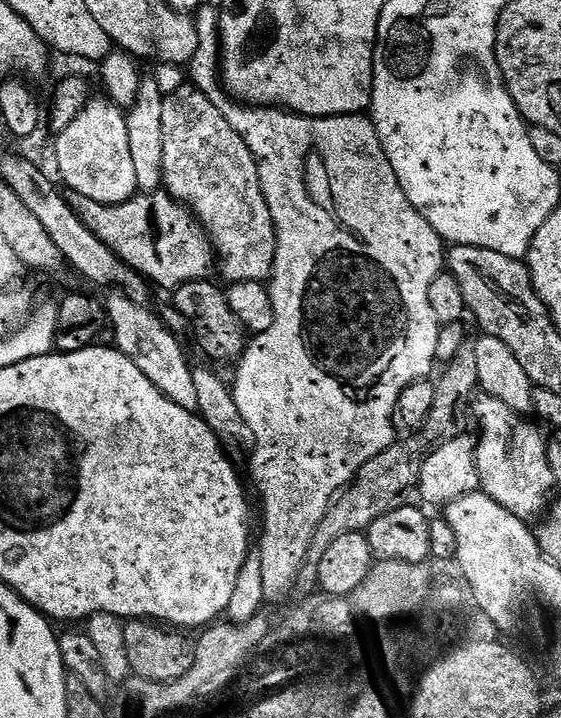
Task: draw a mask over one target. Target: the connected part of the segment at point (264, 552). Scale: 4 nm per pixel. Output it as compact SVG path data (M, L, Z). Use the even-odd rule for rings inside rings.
M202 6L194 14L198 30L198 50L194 50L192 63L187 65L186 72L192 75L191 83L242 134L242 142L254 154L258 161L258 174L262 182L262 194L266 194L266 206L270 206L270 218L274 218L276 231L276 261L270 277L270 291L274 302L274 326L266 330L266 334L252 336L247 341L244 354L240 357L236 368L236 381L231 381L230 387L234 394L234 402L238 402L238 411L242 413L242 422L246 432L256 439L256 449L252 452L252 480L260 491L260 508L264 511L264 529L258 532L258 551L262 562L262 590L265 601L280 600L288 591L296 588L296 578L308 561L308 551L312 549L312 541L316 531L327 514L330 505L336 497L355 480L356 476L370 462L370 458L378 458L398 437L392 425L394 406L406 390L406 386L431 377L432 366L437 363L435 350L442 325L434 318L434 309L430 306L430 282L445 267L446 244L440 235L410 206L382 146L378 142L376 127L372 125L367 115L355 116L298 116L294 112L285 112L283 108L267 106L249 106L232 99L222 87L220 79L220 14L215 7Z

